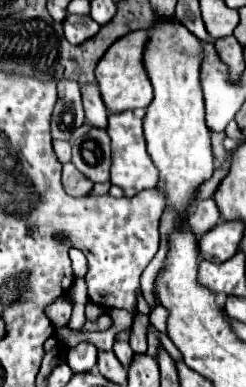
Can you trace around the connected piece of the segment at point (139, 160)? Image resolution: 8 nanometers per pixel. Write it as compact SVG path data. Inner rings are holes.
M118 112L108 116L108 136L112 140L112 170L110 182L124 190L126 198L136 196L142 190L152 190L154 182L158 182L158 170L150 162L146 154L146 142L142 138L142 120L138 120L132 112Z

